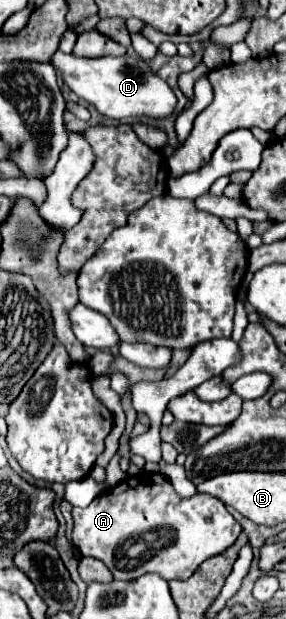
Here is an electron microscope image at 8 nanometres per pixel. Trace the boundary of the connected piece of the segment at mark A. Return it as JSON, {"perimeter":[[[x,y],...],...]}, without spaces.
{"perimeter":[[[143,473],[137,477],[129,477],[123,483],[107,489],[99,497],[95,497],[87,507],[73,509],[73,545],[81,555],[101,559],[115,579],[137,579],[145,573],[157,573],[163,579],[189,579],[197,567],[231,547],[231,543],[239,537],[241,525],[227,511],[225,503],[217,497],[197,493],[191,499],[183,499],[175,493],[173,485],[161,473]]]}

